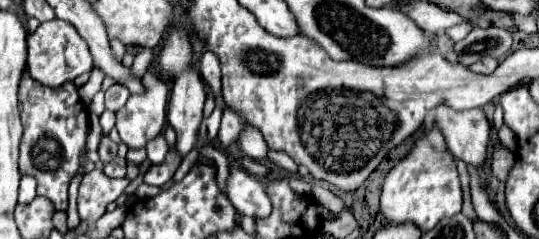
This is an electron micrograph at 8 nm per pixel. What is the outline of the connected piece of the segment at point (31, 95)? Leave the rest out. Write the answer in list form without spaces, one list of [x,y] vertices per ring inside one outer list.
[[[24,70],[18,100],[24,126],[24,136],[20,142],[20,172],[36,178],[38,194],[50,198],[56,210],[66,210],[68,186],[78,172],[80,152],[88,138],[88,114],[80,102],[78,90],[72,82],[66,82],[56,90],[50,86],[40,86],[40,82],[32,80],[28,70]]]

